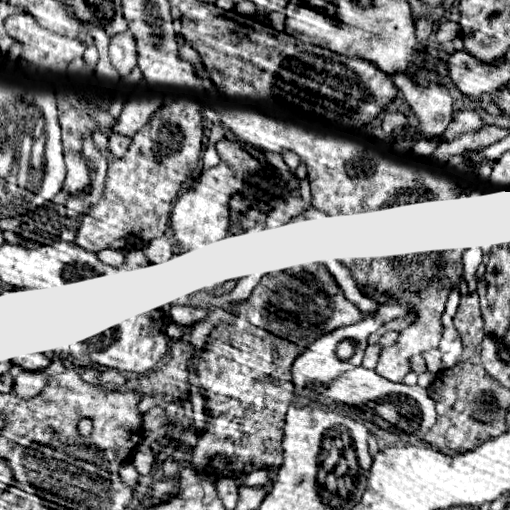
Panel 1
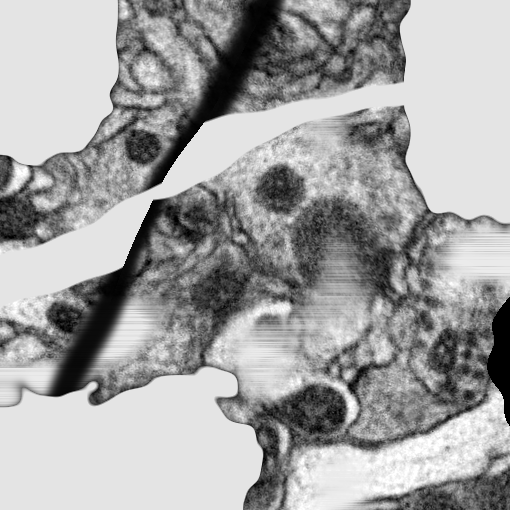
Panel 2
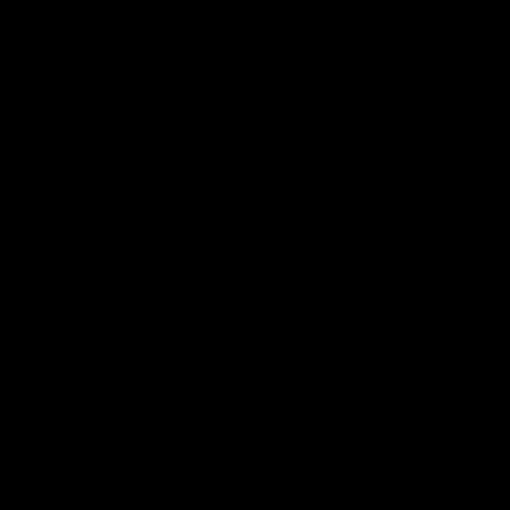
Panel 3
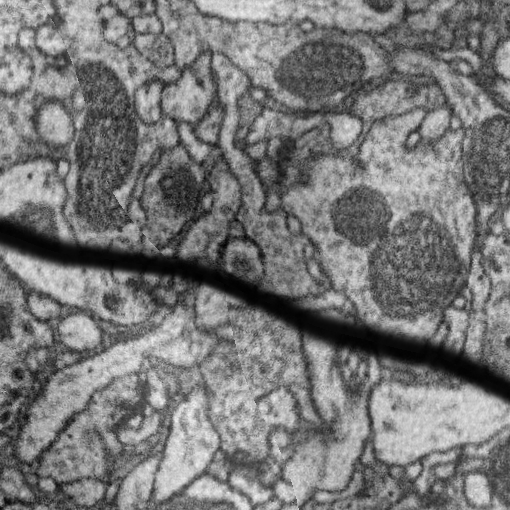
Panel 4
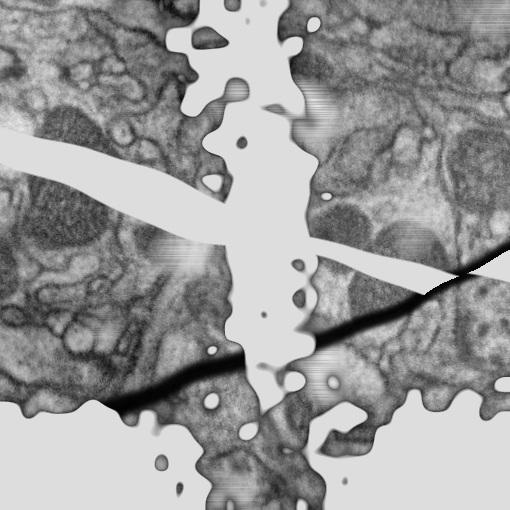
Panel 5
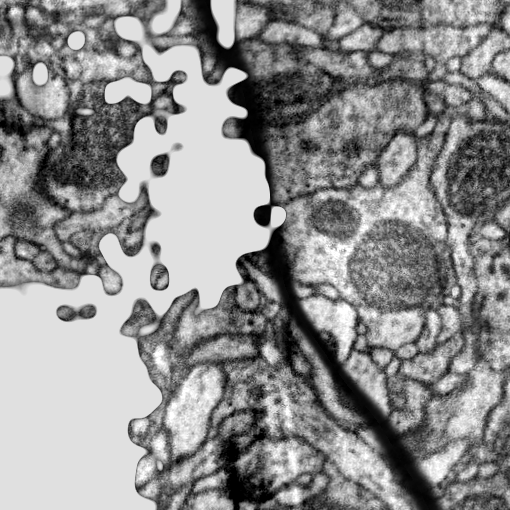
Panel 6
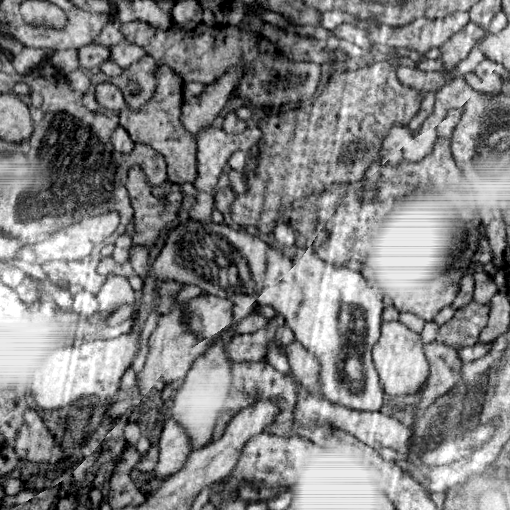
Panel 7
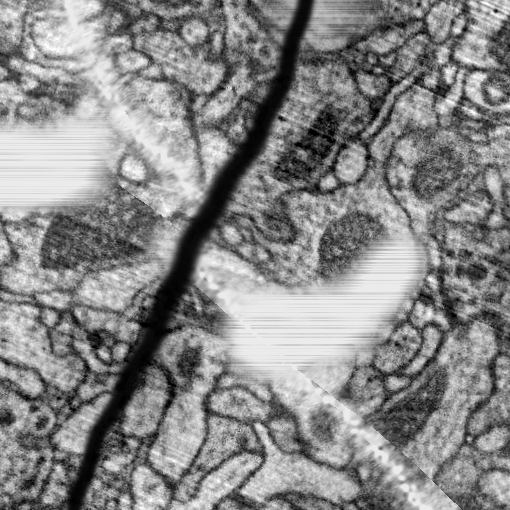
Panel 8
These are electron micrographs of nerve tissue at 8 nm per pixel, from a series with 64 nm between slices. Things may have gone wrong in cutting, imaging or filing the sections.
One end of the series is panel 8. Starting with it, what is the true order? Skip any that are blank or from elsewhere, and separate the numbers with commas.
8, 7, 6, 5, 4, 2, 1

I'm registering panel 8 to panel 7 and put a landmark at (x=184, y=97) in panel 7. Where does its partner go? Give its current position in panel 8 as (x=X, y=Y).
(x=188, y=111)

